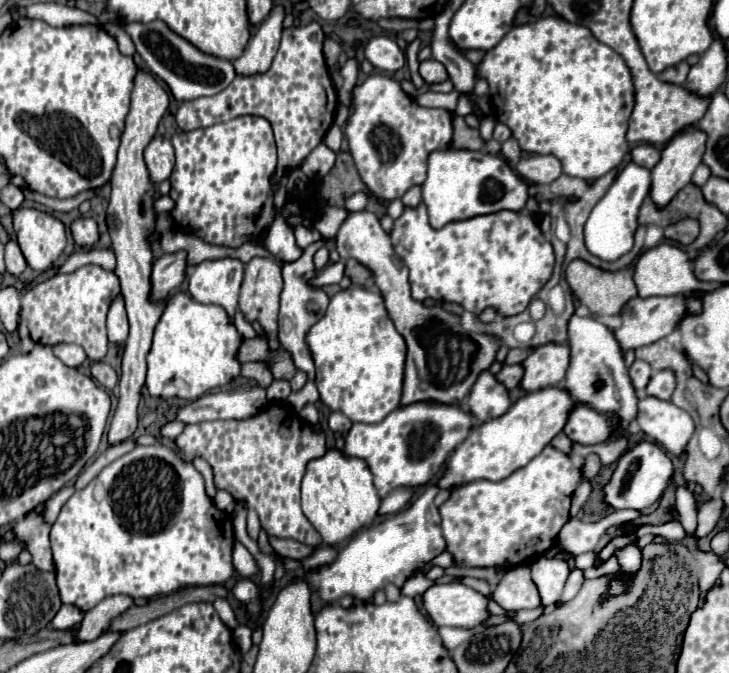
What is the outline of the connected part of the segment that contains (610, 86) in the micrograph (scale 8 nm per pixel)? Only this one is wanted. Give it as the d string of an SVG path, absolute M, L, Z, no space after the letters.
M546 16L524 26L514 26L498 46L486 52L484 60L476 66L476 76L488 80L492 102L498 104L498 120L512 130L520 148L524 152L556 156L568 176L598 180L614 170L630 150L626 140L628 118L634 108L630 68L616 50L598 42L582 24Z

